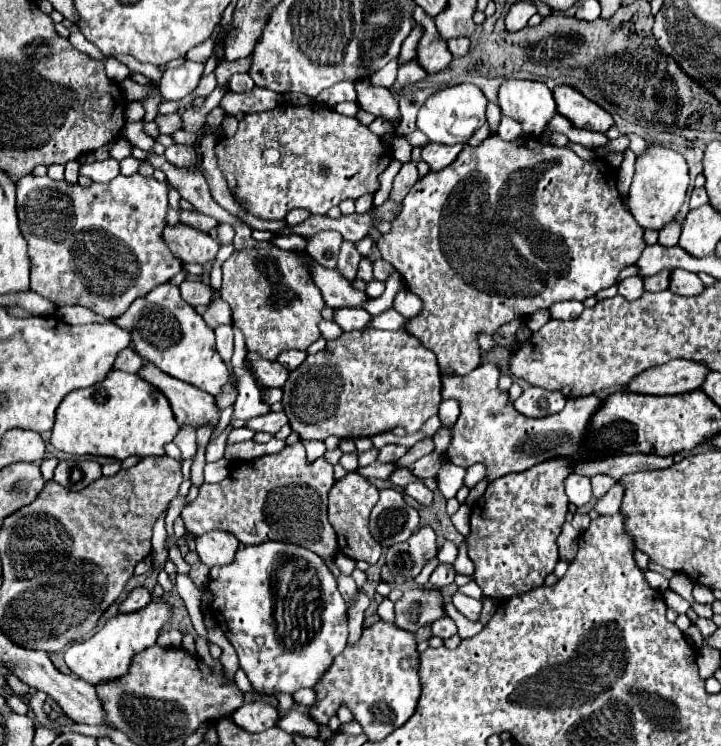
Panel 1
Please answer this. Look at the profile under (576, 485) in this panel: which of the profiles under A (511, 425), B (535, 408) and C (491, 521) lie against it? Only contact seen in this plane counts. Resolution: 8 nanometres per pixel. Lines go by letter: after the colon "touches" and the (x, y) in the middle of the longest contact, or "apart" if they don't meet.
A: touches (582, 473)
B: apart
C: touches (564, 487)

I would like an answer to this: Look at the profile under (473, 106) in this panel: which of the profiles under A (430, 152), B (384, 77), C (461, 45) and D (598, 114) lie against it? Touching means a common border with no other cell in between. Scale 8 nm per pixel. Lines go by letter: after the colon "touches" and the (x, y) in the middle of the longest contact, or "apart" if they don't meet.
A: touches (446, 144)
B: apart
C: apart
D: apart

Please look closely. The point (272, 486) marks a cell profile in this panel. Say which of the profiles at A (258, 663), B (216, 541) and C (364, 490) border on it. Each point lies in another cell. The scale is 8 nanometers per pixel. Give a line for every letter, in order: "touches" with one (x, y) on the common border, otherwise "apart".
A: touches (289, 542)
B: touches (222, 529)
C: touches (328, 519)

